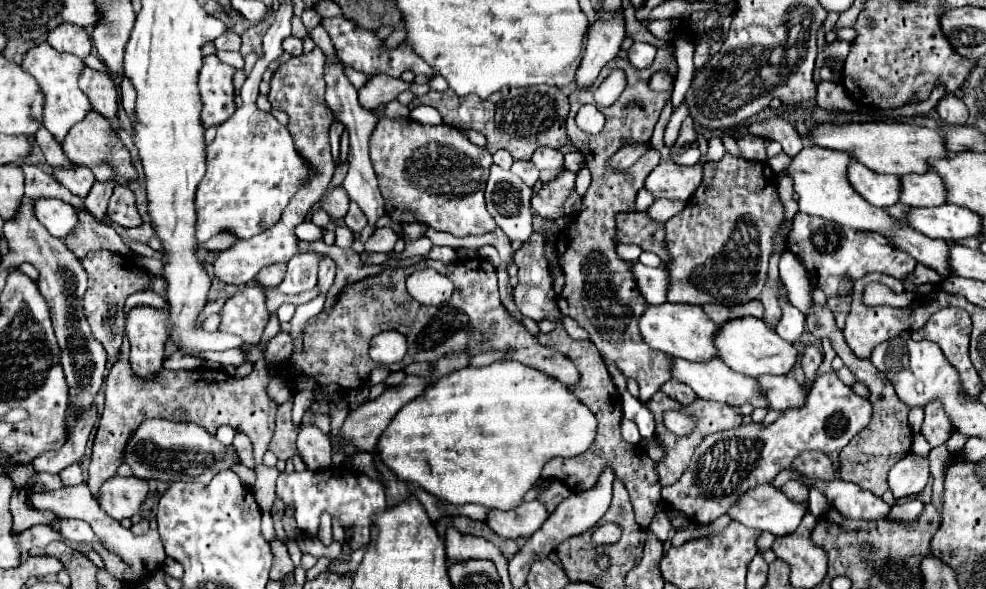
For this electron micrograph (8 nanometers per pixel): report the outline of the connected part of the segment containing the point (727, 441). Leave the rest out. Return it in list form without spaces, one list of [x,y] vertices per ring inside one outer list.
[[[835,372],[823,374],[815,380],[813,388],[809,390],[805,406],[803,408],[791,408],[791,410],[783,412],[779,416],[779,420],[775,420],[773,424],[765,426],[761,422],[747,422],[747,424],[741,424],[733,430],[715,432],[715,434],[705,436],[701,440],[701,444],[695,448],[691,464],[687,466],[687,472],[683,472],[681,478],[675,484],[665,486],[661,490],[663,502],[669,510],[673,508],[675,512],[683,512],[685,516],[689,516],[697,524],[711,524],[713,520],[717,520],[721,514],[725,514],[729,510],[731,502],[735,502],[735,498],[739,498],[739,494],[743,494],[743,490],[749,490],[751,486],[771,484],[775,480],[775,476],[783,468],[789,468],[793,458],[797,458],[801,452],[819,450],[819,452],[831,454],[831,452],[845,448],[847,442],[869,424],[869,420],[871,420],[869,400],[853,394],[851,388],[845,386],[835,376]]]

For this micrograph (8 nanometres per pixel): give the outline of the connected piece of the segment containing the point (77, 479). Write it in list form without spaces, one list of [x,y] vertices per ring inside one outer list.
[[[73,464],[73,466],[69,466],[67,470],[61,470],[59,476],[61,476],[63,486],[75,486],[75,484],[81,484],[81,482],[83,482],[83,476],[81,476],[81,468],[79,468],[79,464]]]

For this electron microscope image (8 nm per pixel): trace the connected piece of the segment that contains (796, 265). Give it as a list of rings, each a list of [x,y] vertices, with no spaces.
[[[785,250],[779,260],[779,276],[783,278],[783,284],[787,288],[789,302],[799,308],[805,316],[813,308],[813,294],[811,294],[811,282],[807,278],[807,272],[803,270],[799,258]]]

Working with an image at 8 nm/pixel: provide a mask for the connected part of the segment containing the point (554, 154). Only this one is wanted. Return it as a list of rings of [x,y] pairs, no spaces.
[[[541,146],[541,148],[535,150],[531,162],[539,170],[557,170],[557,168],[563,168],[563,152],[561,150],[555,150],[555,148]]]

